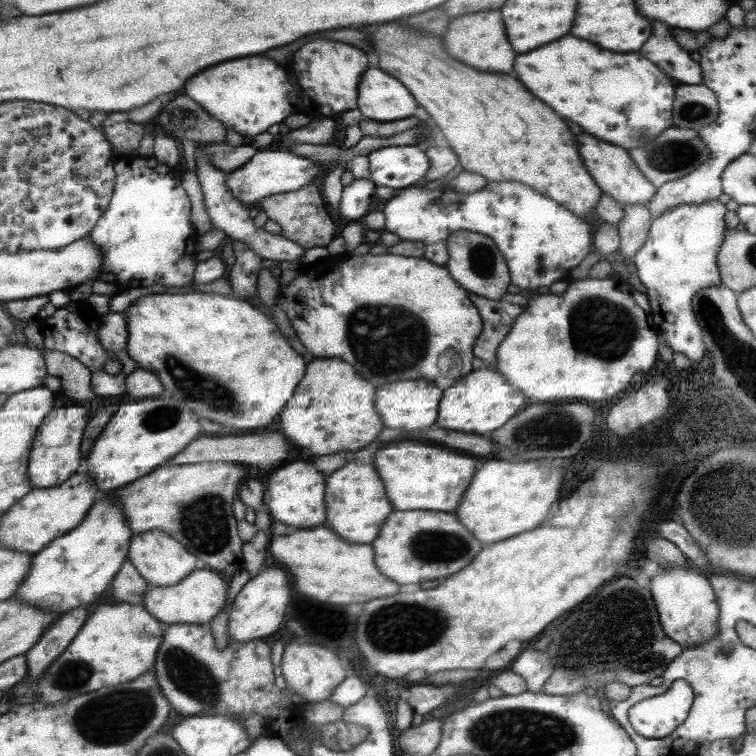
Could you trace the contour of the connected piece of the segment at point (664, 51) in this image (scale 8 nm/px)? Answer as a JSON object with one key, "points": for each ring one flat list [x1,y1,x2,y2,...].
{"points":[[654,22,656,30,652,30,652,38,648,46,640,50,640,54,648,54,656,66,662,68,682,85,702,84,703,68,696,56,680,46,676,38,672,38,670,28,662,22]]}

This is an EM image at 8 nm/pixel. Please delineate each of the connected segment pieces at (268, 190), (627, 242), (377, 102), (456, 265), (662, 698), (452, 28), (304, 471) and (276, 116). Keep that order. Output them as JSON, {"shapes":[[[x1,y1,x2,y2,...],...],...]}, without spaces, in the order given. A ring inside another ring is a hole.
{"shapes":[[[270,148,266,151,259,151,242,169,227,173,226,186,244,205,252,204,256,200,270,197,273,194,291,193,302,190,304,186,313,184,313,180,320,172,312,160,301,158,294,152,283,149]],[[624,204,623,209,625,218,619,223,620,252,629,261,650,236,653,214,646,204]],[[380,68,368,70,360,82,360,112,364,118,378,122,402,121,416,116,416,100,394,76]],[[459,230,451,234,448,240,450,250,450,260,446,267,456,274,452,276,464,290,472,290,472,294,480,295,492,300,500,300,506,296,506,288,510,286,510,267,507,265,507,259,504,258,502,251,496,242,482,233,476,233,467,230]],[[680,679,667,692,632,706,631,725,644,738,663,739,668,736,669,728,678,728,686,721,694,698,693,688]],[[482,10,451,19,448,30,444,34,444,43,448,46,452,58,466,62,468,66,476,66,476,70,508,74,514,68,516,52,508,44,502,16,496,10,488,10,488,12]],[[294,462,280,470,276,470,266,486,264,504,268,506,272,520,298,526,298,528,314,528,326,520,326,506,324,506,324,476,306,462]],[[252,56,200,72,184,88,186,96,200,104,210,116,220,120,226,128,238,132,247,140,258,134,266,133,270,126,281,125,294,112,298,104,294,94,294,84,288,72,274,60]]]}

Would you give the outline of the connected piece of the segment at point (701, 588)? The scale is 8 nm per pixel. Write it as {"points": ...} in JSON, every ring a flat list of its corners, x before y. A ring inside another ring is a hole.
{"points":[[662,567,649,579,648,587,659,607,664,633,683,649,704,644,719,633,719,600,706,574,698,574,696,568]]}

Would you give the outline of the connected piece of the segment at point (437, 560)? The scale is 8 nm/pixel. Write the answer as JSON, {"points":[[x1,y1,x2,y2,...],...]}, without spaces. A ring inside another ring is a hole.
{"points":[[395,510,384,521,379,537,371,542,376,552,377,566,384,575,400,585,450,576,468,566,482,550,476,536,466,528,454,512]]}

